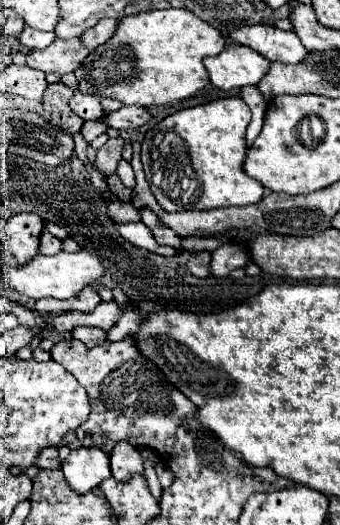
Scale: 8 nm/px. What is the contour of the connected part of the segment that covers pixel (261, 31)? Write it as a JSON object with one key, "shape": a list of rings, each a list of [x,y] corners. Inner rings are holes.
{"shape":[[[250,25],[248,29],[238,29],[230,33],[232,41],[256,49],[270,63],[302,63],[308,57],[308,49],[300,43],[296,33],[282,31],[272,25]]]}

